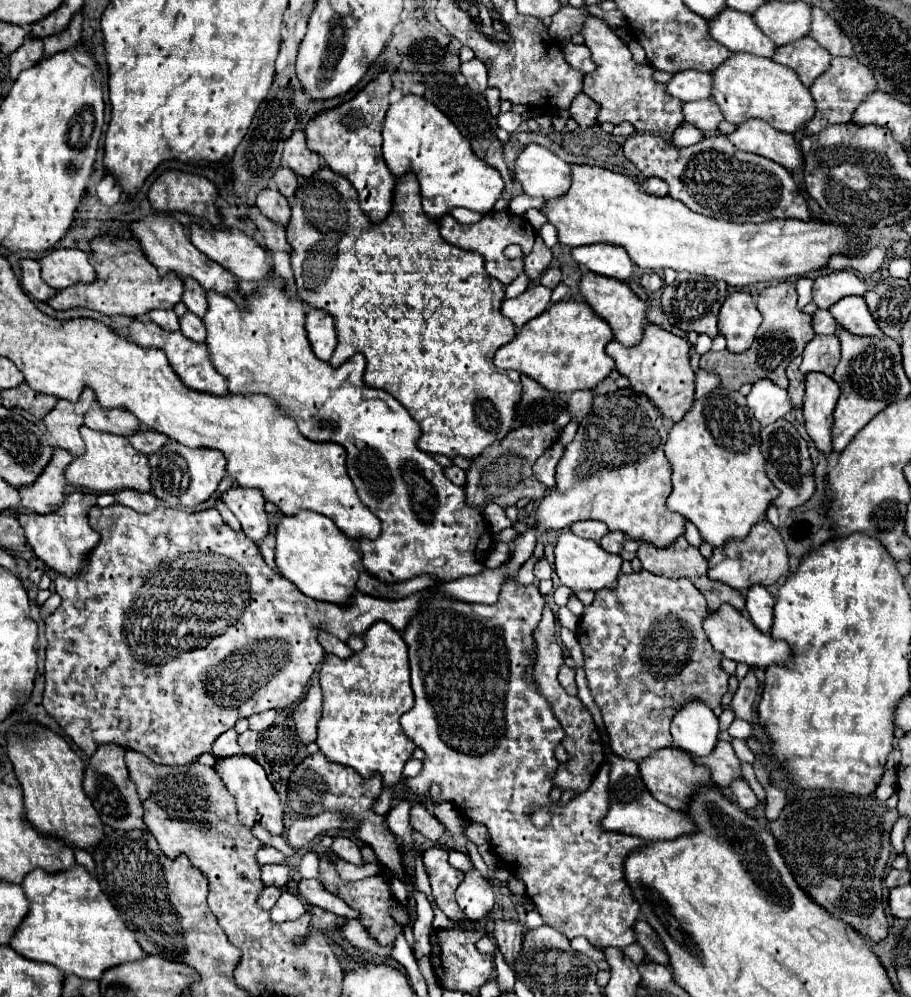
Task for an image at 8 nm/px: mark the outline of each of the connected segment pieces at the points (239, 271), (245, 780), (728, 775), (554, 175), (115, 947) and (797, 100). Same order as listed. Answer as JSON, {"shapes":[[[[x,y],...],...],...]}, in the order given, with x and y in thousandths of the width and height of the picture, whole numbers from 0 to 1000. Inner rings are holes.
{"shapes":[[[[210,227],[210,243],[216,251],[221,251],[229,261],[243,265],[247,271],[258,275],[262,281],[291,281],[300,269],[297,263],[293,261],[291,249],[286,249],[278,239],[269,237],[267,233],[254,233],[254,231],[243,231],[243,229],[221,229],[221,227]]],[[[254,758],[254,760],[243,760],[238,762],[238,768],[236,772],[240,774],[240,778],[245,780],[249,792],[258,798],[260,802],[260,810],[262,810],[262,822],[278,830],[280,826],[293,830],[295,835],[300,837],[311,837],[313,832],[313,826],[311,826],[311,820],[313,820],[313,808],[306,800],[306,796],[302,794],[302,790],[297,788],[297,784],[293,782],[293,776],[291,772],[286,770],[286,766],[282,766],[278,760],[273,758]]],[[[791,742],[787,746],[787,750],[783,752],[783,756],[772,758],[772,760],[763,760],[763,764],[780,770],[780,780],[789,788],[800,788],[805,782],[816,780],[813,762],[807,758],[805,748],[800,744]]],[[[581,144],[568,158],[565,181],[574,187],[576,195],[605,201],[625,191],[627,169],[605,150]]],[[[82,867],[74,875],[52,877],[47,873],[36,873],[25,883],[25,893],[30,897],[30,903],[34,907],[30,921],[21,929],[19,937],[12,943],[12,951],[23,957],[30,963],[38,965],[52,965],[63,969],[71,977],[80,977],[91,983],[109,983],[115,973],[137,967],[137,965],[150,965],[161,959],[157,951],[150,947],[148,937],[137,929],[137,925],[126,915],[126,909],[117,903],[117,899],[111,895],[109,885],[87,867]]],[[[809,52],[794,62],[783,76],[783,98],[789,104],[794,116],[802,124],[813,124],[824,118],[835,118],[851,130],[873,134],[895,116],[895,102],[890,92],[875,80],[868,68],[862,68],[849,60]]]]}

